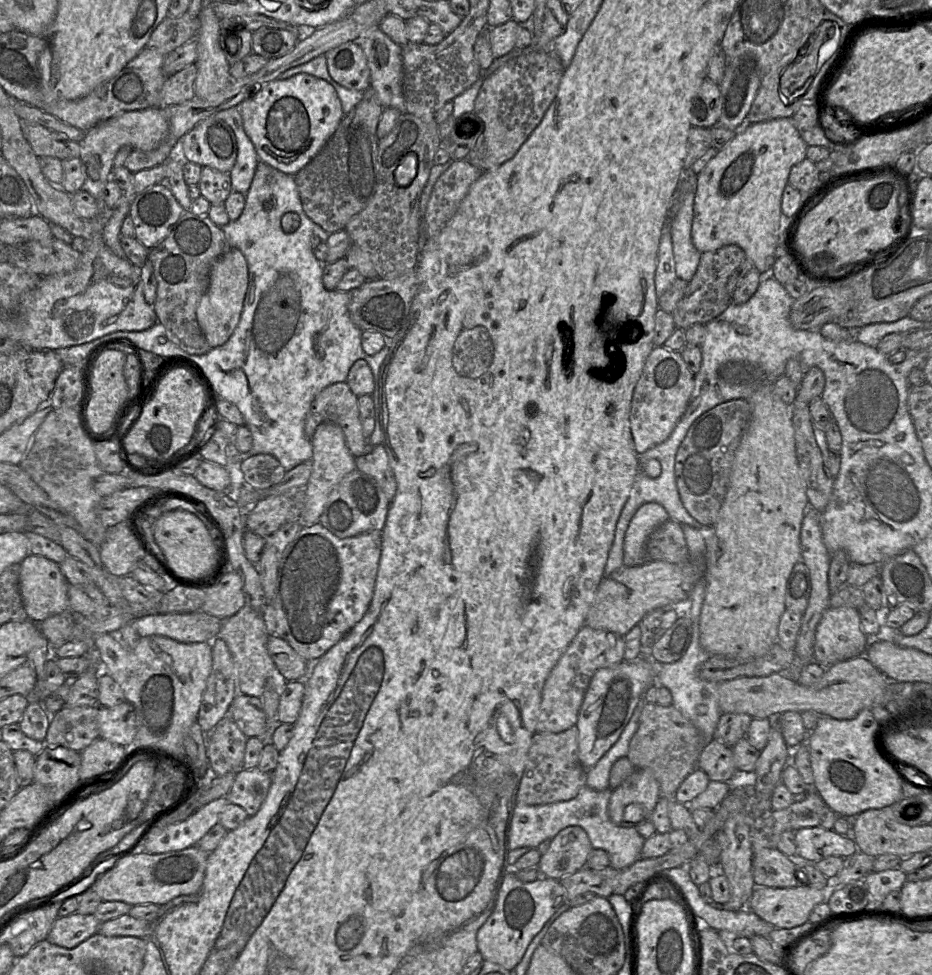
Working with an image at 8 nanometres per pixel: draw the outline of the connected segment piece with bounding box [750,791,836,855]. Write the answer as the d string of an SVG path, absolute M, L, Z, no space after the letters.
M808 791L803 801L751 819L750 841L753 855L764 848L777 849L779 838L785 831L797 831L807 827L833 830L835 820L836 814L817 791Z

